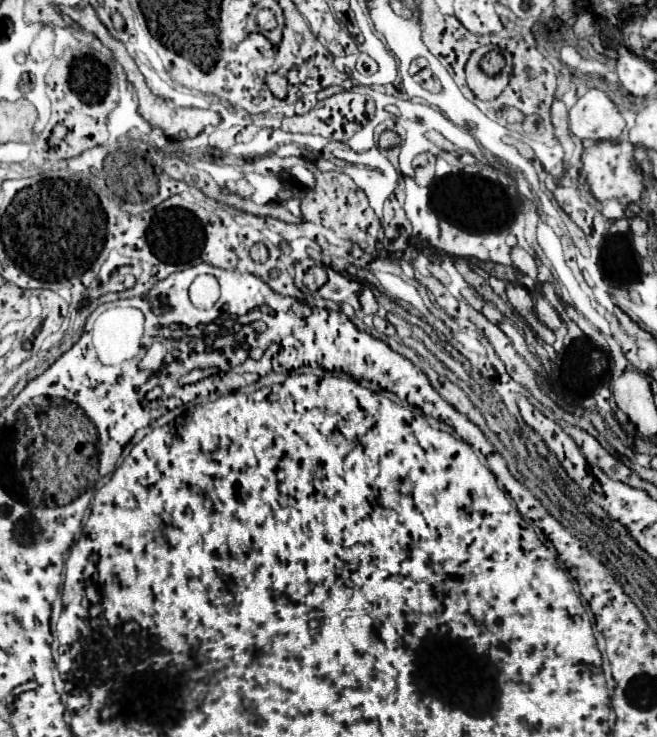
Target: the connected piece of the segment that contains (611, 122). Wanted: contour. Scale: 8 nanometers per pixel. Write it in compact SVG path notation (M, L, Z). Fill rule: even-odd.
M589 89L569 111L569 127L579 139L619 139L625 119L607 93Z

